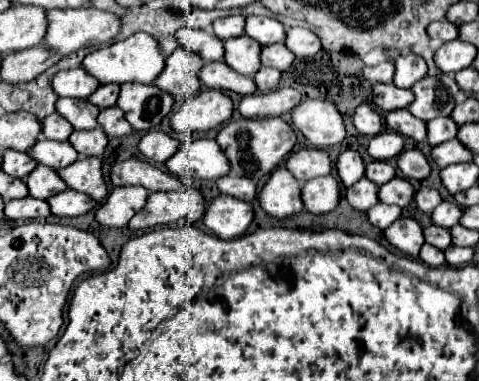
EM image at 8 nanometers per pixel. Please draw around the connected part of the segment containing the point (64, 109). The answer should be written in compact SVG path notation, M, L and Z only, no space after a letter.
M59 98L55 102L57 114L61 114L75 130L93 130L97 126L97 114L99 108L95 108L87 100L77 98Z

